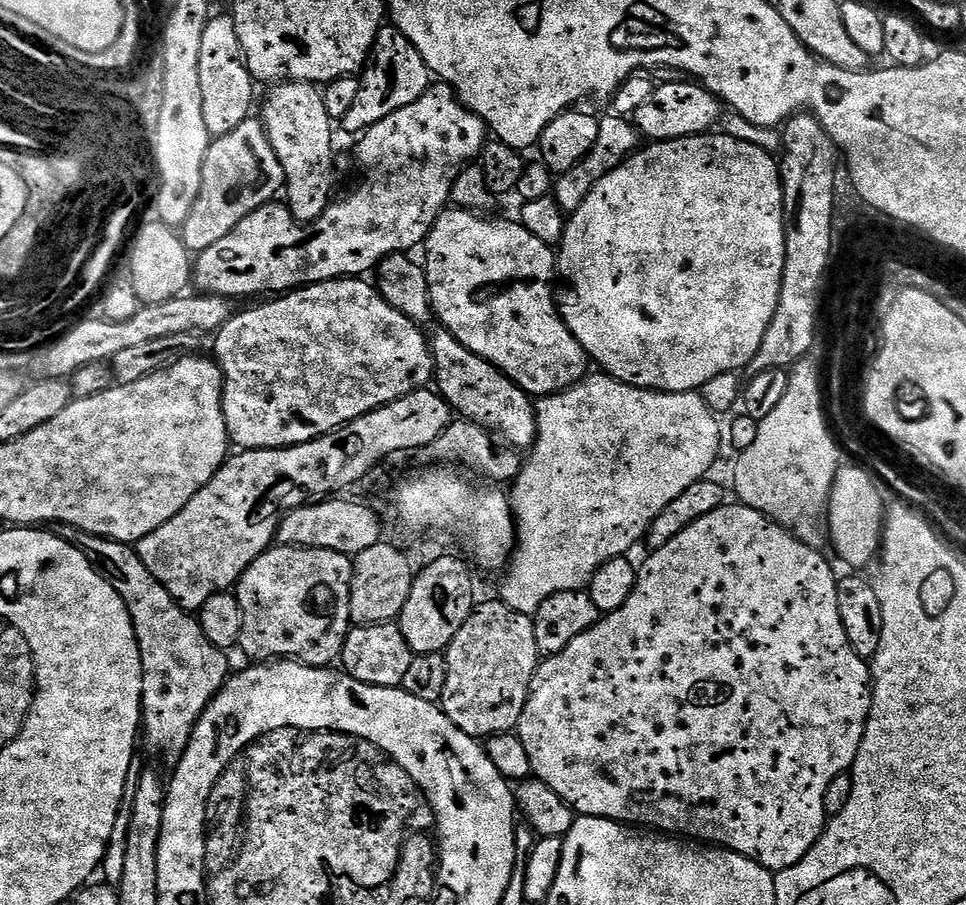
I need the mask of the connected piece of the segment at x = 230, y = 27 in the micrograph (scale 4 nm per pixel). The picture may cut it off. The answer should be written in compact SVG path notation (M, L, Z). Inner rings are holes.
M213 15L209 19L206 30L202 30L202 50L200 51L198 78L202 81L202 118L206 118L206 130L213 138L230 134L230 130L242 126L242 122L253 115L252 87L254 87L254 81L250 70L244 65L242 42L238 42L238 30L234 26L231 15Z

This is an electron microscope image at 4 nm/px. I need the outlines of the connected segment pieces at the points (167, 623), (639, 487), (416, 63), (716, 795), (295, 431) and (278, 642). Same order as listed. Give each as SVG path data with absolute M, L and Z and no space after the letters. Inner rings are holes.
M69 524L59 525L58 534L86 554L97 572L111 582L122 602L126 602L144 667L144 689L140 703L142 740L168 766L175 765L182 758L196 723L208 709L208 703L219 694L228 680L229 653L214 646L210 638L202 634L199 619L170 598L170 590L166 590L166 586L162 586L162 582L158 582L158 578L146 570L146 562L142 562L133 545L83 532L71 528Z
M607 374L592 375L585 375L580 383L572 384L566 390L556 392L552 396L541 396L535 401L536 443L527 453L526 459L521 463L520 473L510 485L510 503L516 521L516 551L511 555L506 575L503 577L505 580L502 599L506 606L530 617L535 616L538 606L542 606L546 598L566 590L585 591L603 564L619 556L628 556L631 548L639 540L641 543L647 537L648 527L652 525L654 518L658 518L658 514L662 514L662 510L666 510L666 506L670 506L674 498L682 498L682 494L686 494L686 489L694 486L694 482L705 479L720 456L722 428L720 432L720 424L716 421L719 420L717 413L712 412L710 406L706 406L699 391L656 392L653 388L635 388Z
M385 26L380 29L378 38L372 47L372 54L368 63L364 65L359 77L360 89L354 106L350 106L350 114L342 121L342 128L355 134L367 132L370 126L382 122L394 110L402 110L402 106L410 106L410 102L418 102L422 94L433 83L434 77L428 71L422 54L407 40L394 26Z
M726 502L718 510L706 514L706 518L698 518L698 522L690 522L690 526L686 526L686 530L682 530L682 534L670 538L670 542L666 542L666 546L651 549L647 554L649 556L645 558L644 565L641 563L636 569L634 590L630 593L630 598L626 598L623 606L618 606L618 610L601 615L597 624L590 630L586 630L586 634L578 634L578 638L574 638L574 642L570 642L570 646L566 646L566 650L541 659L528 691L526 706L522 710L518 729L522 746L526 746L526 755L530 758L532 776L546 782L546 786L550 786L550 790L554 790L554 794L558 794L558 798L562 798L572 807L573 813L582 816L605 816L607 820L618 820L629 826L643 826L645 829L655 830L660 834L675 834L680 838L691 838L693 841L703 842L708 846L726 848L730 852L737 852L746 858L757 860L761 866L773 874L781 872L783 868L797 864L814 846L818 837L824 833L826 786L830 786L830 782L834 782L834 778L838 778L838 774L848 772L852 763L855 762L872 705L872 674L869 661L854 654L854 650L846 638L846 630L842 626L842 614L838 614L838 586L836 585L838 572L832 569L831 562L823 556L825 553L821 549L812 548L797 536L786 531L782 525L774 523L758 510L747 508L746 505L739 502Z
M345 278L297 288L269 299L269 304L237 311L215 332L214 356L224 375L224 421L229 441L237 449L289 448L317 440L433 379L432 350L425 329L394 310L368 282Z
M267 548L242 574L236 583L234 595L242 606L242 634L238 645L252 662L275 662L281 658L298 660L311 668L335 665L344 649L344 639L353 623L350 614L352 589L352 560L334 550L321 548Z

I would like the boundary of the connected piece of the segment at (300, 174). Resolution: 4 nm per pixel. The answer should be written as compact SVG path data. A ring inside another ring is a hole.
M280 82L264 104L262 119L268 131L270 146L278 154L278 162L284 167L286 203L292 211L292 219L301 224L313 224L328 209L332 192L332 171L336 168L336 156L332 153L332 128L334 122L326 114L323 91L315 84Z

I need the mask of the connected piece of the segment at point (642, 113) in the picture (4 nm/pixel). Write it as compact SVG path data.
M676 78L673 84L664 84L661 88L654 89L652 97L645 104L637 106L634 123L641 137L648 142L703 136L711 133L716 123L718 125L721 123L720 108L722 109L722 101L709 92L703 84L685 82L683 79Z

